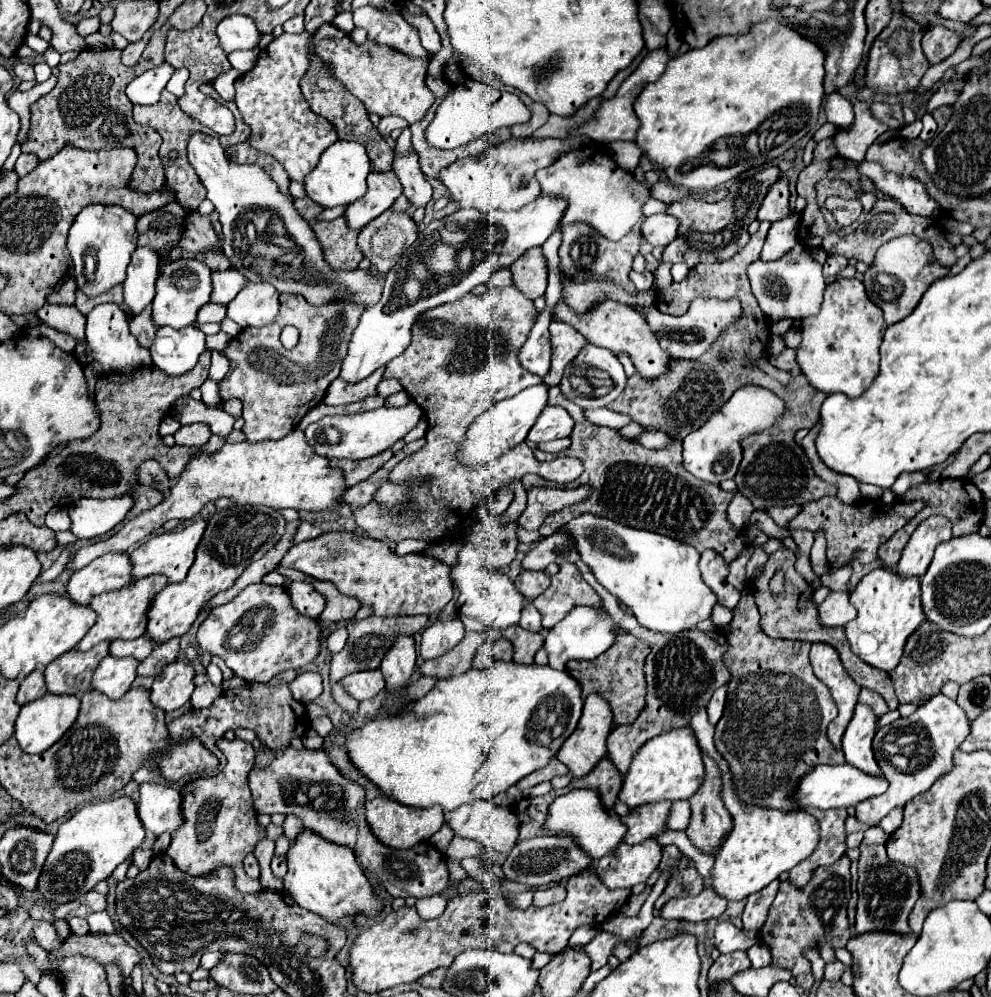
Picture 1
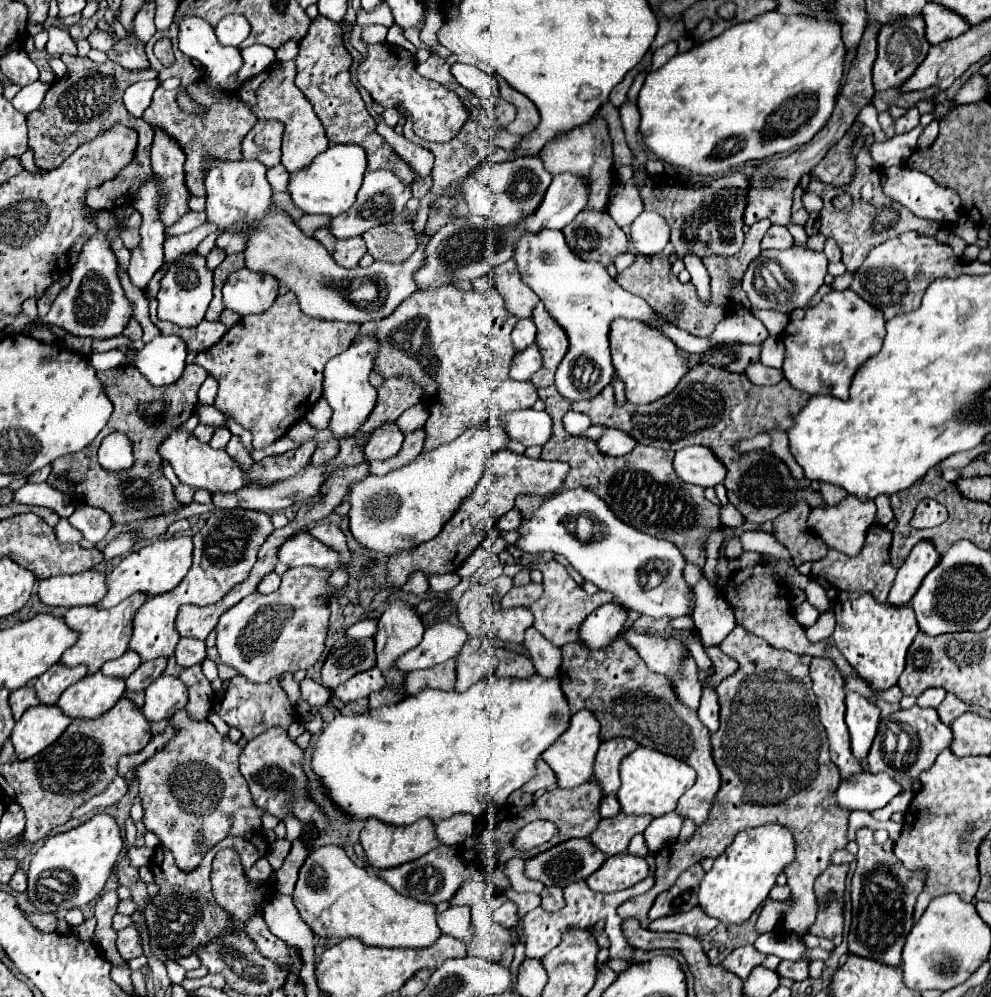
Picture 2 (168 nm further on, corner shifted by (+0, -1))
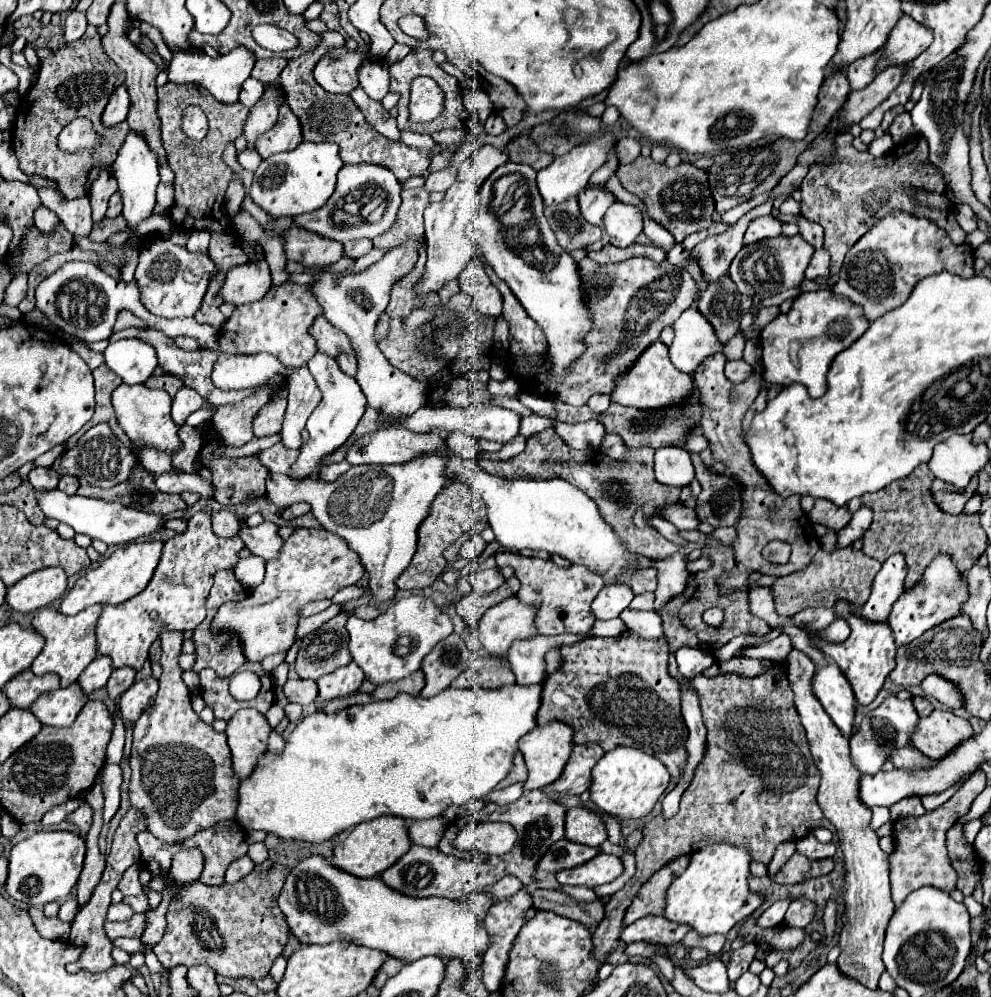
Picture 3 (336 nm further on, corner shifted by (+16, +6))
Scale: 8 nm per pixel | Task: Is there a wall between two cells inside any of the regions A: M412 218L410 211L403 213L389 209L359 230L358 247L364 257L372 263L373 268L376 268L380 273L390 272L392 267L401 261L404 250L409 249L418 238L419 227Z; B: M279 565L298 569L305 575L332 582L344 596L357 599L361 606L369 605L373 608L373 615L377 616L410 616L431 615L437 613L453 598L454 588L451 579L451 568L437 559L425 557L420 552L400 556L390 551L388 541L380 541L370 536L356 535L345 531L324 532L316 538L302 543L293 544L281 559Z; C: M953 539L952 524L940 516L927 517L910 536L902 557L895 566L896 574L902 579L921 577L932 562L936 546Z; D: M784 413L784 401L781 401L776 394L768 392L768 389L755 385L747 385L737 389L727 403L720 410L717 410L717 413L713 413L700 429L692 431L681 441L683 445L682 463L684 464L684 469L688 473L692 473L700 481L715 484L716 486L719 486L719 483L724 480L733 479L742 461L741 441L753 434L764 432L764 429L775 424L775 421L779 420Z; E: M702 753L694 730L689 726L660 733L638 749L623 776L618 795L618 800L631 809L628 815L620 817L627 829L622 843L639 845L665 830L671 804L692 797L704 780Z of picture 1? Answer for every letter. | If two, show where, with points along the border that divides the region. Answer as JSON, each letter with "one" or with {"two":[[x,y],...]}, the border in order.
{"A":"one","B":"one","C":"one","D":"one","E":{"two":[[671,803],[668,800],[659,800],[640,804],[631,809]]}}

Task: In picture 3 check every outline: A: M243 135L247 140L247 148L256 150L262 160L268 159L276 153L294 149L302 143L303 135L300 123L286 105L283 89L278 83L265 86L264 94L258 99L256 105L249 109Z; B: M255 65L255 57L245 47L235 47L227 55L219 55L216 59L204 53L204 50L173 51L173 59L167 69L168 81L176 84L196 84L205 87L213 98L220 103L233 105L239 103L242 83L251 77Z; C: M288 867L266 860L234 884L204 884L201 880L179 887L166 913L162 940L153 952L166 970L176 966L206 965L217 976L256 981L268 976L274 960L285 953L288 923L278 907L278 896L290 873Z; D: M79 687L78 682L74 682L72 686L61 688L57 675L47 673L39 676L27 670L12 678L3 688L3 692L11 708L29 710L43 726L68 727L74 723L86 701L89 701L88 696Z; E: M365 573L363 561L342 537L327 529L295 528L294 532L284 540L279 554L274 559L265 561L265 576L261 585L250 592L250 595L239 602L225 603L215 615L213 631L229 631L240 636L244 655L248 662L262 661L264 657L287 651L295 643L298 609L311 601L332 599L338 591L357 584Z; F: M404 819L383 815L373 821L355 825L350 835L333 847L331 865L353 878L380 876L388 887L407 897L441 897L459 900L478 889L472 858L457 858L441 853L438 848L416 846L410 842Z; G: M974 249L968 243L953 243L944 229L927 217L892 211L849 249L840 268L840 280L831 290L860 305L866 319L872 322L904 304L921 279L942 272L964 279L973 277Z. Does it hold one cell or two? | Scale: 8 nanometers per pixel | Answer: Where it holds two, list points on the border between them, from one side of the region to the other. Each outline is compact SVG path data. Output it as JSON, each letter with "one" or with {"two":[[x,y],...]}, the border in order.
{"A":{"two":[[284,102],[280,104],[278,116],[272,126],[254,141],[255,149]]},"B":"one","C":"one","D":{"two":[[60,688],[56,687],[53,690],[44,691],[30,705],[29,709]]},"E":"one","F":{"two":[[413,844],[390,867],[378,875]]},"G":"one"}

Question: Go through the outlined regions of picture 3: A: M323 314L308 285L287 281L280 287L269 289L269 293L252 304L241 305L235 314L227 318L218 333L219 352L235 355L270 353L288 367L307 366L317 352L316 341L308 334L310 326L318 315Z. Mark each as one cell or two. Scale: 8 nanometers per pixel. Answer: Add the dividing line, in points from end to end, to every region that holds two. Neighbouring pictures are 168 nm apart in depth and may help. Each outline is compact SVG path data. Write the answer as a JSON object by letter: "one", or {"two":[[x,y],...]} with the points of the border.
{"A":"one"}

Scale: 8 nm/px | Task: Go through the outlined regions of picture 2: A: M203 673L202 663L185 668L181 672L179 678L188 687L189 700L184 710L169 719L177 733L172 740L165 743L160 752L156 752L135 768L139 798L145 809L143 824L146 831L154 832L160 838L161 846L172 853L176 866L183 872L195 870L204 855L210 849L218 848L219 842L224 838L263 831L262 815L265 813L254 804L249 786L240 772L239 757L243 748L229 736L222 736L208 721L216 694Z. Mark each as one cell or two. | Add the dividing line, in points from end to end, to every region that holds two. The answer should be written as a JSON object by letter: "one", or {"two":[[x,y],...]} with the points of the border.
{"A":{"two":[[185,708],[185,712],[191,719],[207,721]]}}

